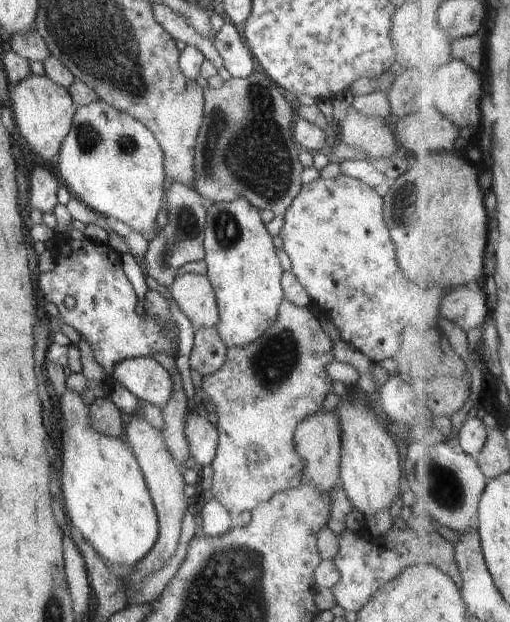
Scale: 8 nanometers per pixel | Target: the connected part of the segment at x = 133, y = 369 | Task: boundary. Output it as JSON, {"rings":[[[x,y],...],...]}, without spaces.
{"rings":[[[152,356],[116,363],[114,377],[137,398],[159,408],[167,403],[172,392],[169,373]]]}

